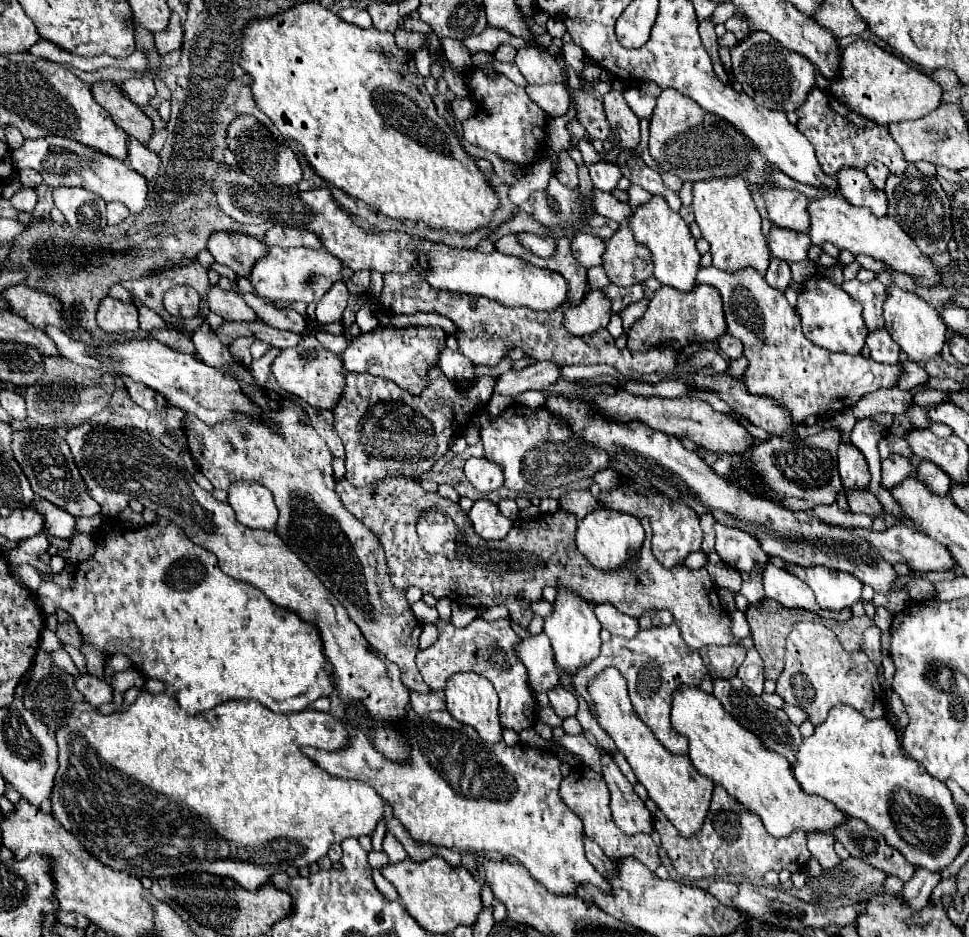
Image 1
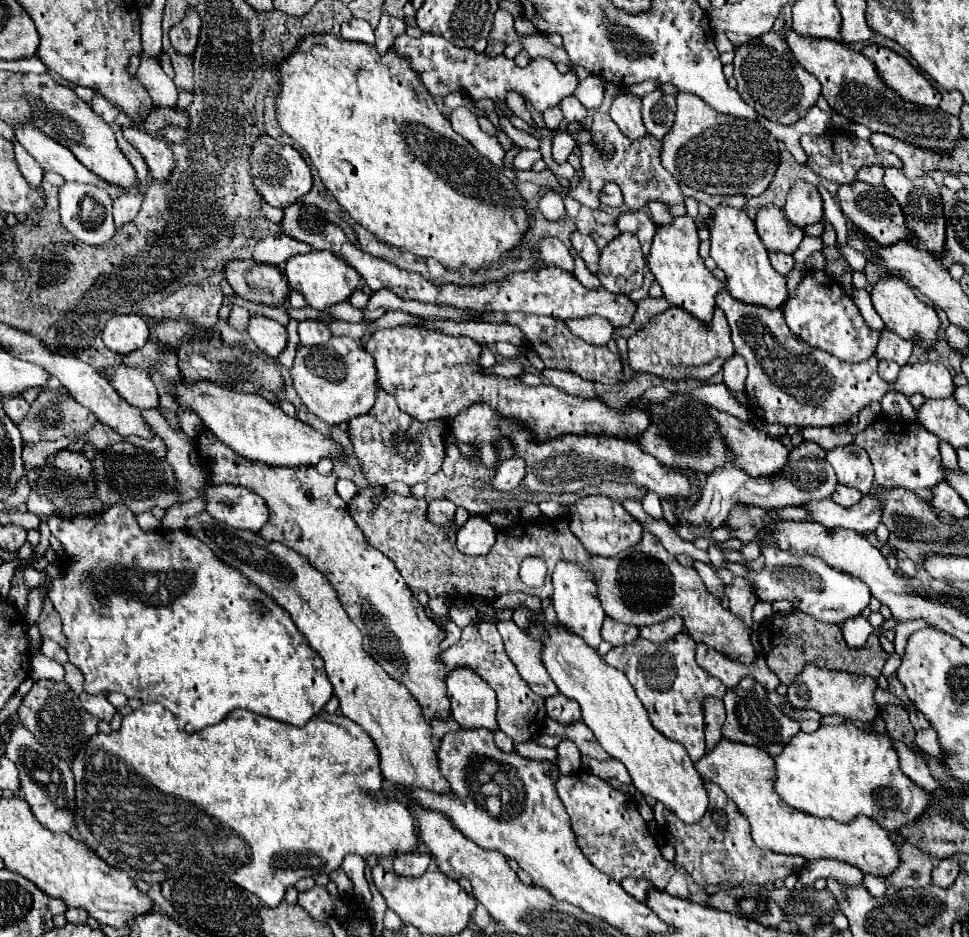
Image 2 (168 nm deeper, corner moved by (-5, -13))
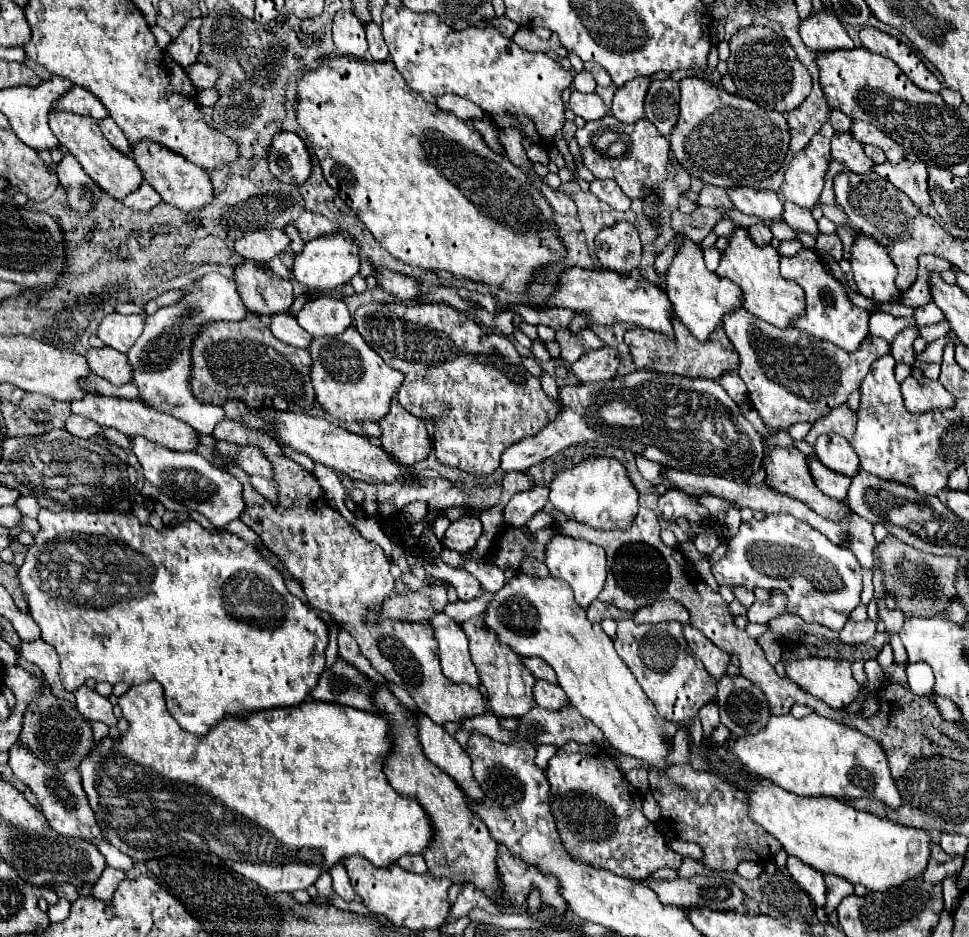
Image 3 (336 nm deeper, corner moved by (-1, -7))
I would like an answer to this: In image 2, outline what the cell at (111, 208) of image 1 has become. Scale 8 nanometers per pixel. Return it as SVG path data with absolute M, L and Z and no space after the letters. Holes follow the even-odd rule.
M130 190L130 192L124 192L122 198L116 198L114 200L114 222L116 226L122 226L130 220L136 218L136 214L140 212L140 204L142 204L142 192L136 192L136 190Z

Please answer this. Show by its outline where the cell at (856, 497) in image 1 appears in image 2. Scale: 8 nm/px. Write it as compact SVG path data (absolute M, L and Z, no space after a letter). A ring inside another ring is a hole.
M838 484L836 490L834 490L834 494L832 494L832 500L834 500L836 504L844 506L844 508L850 508L850 506L854 506L856 502L862 500L862 494L860 494L858 490L854 490L854 488L848 488L848 486Z

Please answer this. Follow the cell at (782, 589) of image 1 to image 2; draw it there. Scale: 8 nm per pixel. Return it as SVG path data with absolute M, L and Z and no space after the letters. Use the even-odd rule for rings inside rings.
M864 616L850 618L843 622L840 627L842 628L844 640L851 648L858 648L865 645L868 636L870 636L872 630L874 630ZM846 630L848 630L848 632L846 632ZM848 634L854 634L854 636L848 636Z

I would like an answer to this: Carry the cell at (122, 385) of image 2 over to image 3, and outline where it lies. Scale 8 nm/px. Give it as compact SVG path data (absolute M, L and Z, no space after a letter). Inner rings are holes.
M90 348L86 352L86 360L94 374L98 374L114 386L124 386L132 382L132 366L126 354L114 348Z

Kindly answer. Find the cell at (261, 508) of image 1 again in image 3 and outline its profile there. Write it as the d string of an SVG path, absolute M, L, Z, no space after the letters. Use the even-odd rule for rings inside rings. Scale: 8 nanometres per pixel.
M136 436L132 438L132 442L146 480L160 488L168 498L184 504L188 510L204 514L214 526L226 526L230 520L242 516L246 508L242 500L242 484L238 484L238 480L234 480L224 468L212 466L206 458L202 458L196 452L170 450L166 446L146 440L144 436Z

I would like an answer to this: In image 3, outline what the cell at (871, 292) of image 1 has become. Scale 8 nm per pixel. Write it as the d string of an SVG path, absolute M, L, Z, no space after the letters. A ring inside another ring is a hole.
M906 328L906 330L902 330L902 332L894 338L894 342L890 344L890 352L892 352L892 356L894 356L896 362L904 362L904 364L912 366L912 362L914 362L912 342L914 342L916 338L918 338L916 328Z

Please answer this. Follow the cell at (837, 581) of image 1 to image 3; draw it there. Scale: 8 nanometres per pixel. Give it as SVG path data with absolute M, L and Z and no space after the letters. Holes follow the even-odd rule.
M766 516L758 522L752 518L748 524L740 524L738 534L728 540L728 552L714 564L712 574L718 584L726 586L740 584L752 590L780 588L788 596L788 612L798 614L806 622L816 622L838 632L848 622L848 614L860 604L862 592L862 568L854 554L848 548L838 548L826 536L822 536L808 524L802 524L802 520L794 520L792 516Z

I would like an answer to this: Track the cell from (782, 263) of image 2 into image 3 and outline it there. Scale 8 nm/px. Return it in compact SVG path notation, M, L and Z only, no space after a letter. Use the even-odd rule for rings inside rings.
M756 224L756 226L750 226L748 228L748 232L750 232L750 236L752 236L752 240L758 244L758 246L766 246L766 244L770 244L772 242L772 232L770 232L770 228L768 226L764 226L764 224Z

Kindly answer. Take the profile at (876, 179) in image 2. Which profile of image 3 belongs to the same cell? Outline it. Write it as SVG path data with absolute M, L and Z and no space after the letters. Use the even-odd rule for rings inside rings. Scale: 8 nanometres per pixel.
M834 132L832 158L842 162L850 172L856 174L866 174L874 166L874 162L864 154L862 144L850 132Z

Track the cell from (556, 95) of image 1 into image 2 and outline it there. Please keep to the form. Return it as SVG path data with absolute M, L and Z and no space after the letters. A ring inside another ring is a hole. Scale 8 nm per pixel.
M568 96L560 104L566 122L584 122L588 116L588 108L582 106L582 102L576 96Z

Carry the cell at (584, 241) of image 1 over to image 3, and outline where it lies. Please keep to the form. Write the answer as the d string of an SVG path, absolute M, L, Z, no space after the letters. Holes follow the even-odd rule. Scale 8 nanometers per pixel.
M540 182L540 188L542 188L544 198L550 202L550 206L554 208L556 214L576 216L576 206L574 206L574 202L572 202L566 194L562 194L562 192L558 192L558 190L552 190L550 186L544 186L542 182Z

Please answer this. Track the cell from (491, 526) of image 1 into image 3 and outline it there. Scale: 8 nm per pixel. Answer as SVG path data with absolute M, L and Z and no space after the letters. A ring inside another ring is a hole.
M462 516L454 520L446 530L444 546L464 554L476 546L480 534L482 534L482 522L476 516Z

